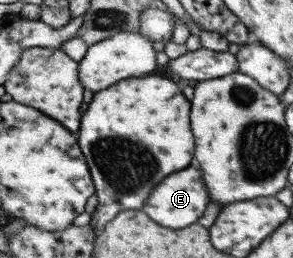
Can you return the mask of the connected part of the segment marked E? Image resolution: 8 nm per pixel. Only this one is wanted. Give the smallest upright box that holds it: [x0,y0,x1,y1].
[143,166,209,228]

